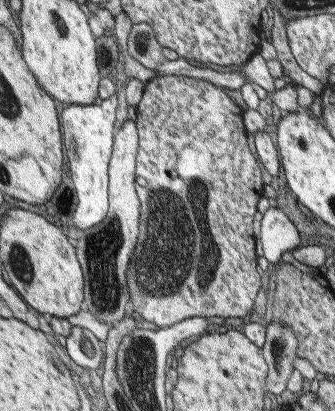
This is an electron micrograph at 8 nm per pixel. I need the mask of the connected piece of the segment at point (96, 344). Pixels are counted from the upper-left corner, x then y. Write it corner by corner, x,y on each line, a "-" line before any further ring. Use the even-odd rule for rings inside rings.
73,326
70,336
66,337
67,354
71,356
79,366
85,370
88,368
100,368
106,357
104,342
100,341
93,331
81,326
-
86,338
91,342
94,353
92,356
84,350

